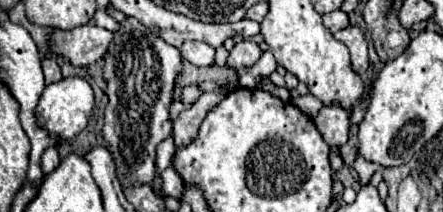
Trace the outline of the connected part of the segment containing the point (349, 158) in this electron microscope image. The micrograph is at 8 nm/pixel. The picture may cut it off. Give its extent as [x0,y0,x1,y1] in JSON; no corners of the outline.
[340,127,357,170]

